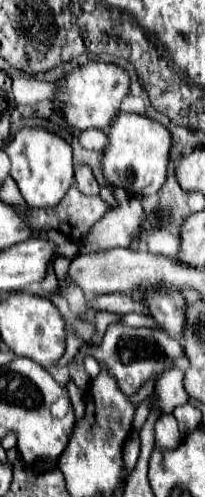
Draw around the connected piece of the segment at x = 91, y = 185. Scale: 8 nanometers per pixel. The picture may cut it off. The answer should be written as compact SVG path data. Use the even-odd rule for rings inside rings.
M79 165L75 169L75 185L83 195L99 195L99 183L95 181L89 165Z

